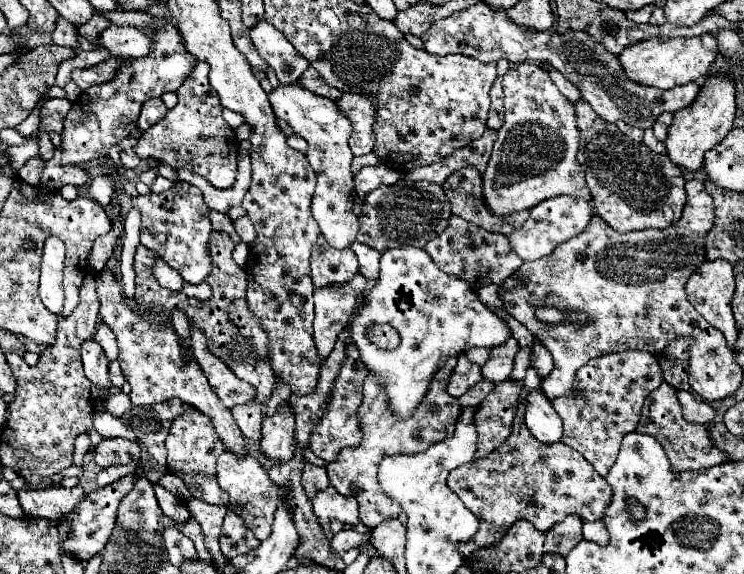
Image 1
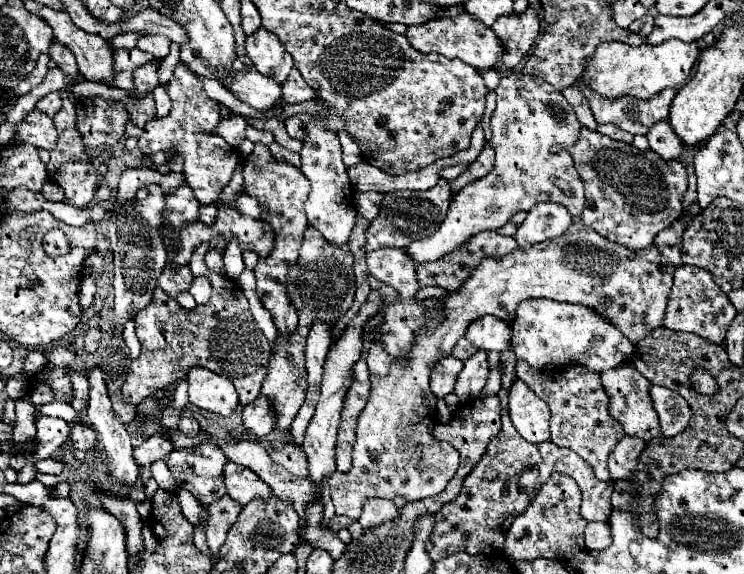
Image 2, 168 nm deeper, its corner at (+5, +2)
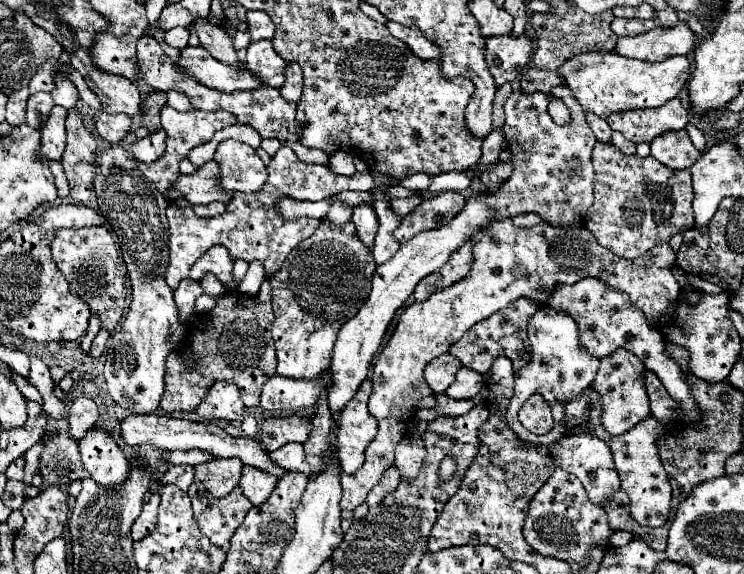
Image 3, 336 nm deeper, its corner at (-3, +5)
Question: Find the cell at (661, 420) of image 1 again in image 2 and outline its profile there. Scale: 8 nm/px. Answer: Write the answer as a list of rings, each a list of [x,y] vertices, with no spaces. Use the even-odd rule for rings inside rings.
[[[622,365],[610,369],[610,371],[604,371],[600,373],[600,383],[604,387],[604,391],[608,393],[610,397],[610,405],[608,405],[608,413],[614,421],[618,421],[626,431],[626,435],[632,435],[632,437],[640,437],[644,439],[646,443],[652,439],[652,437],[658,437],[660,435],[660,425],[658,425],[658,415],[652,407],[652,399],[650,399],[650,381],[644,379],[638,371],[632,371],[630,379],[622,383]]]

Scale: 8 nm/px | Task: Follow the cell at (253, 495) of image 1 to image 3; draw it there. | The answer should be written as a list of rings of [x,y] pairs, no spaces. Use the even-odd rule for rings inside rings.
[[[242,466],[242,476],[238,486],[254,506],[260,506],[268,498],[268,494],[276,488],[276,484],[278,484],[276,476],[256,470],[252,466]]]

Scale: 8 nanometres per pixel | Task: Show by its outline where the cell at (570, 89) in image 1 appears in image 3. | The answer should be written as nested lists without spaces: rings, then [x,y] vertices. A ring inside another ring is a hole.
[[[586,114],[586,120],[588,120],[588,124],[590,124],[590,128],[592,128],[592,132],[594,132],[594,136],[596,136],[598,140],[610,142],[612,130],[610,130],[610,126],[606,124],[606,120],[602,120],[602,118],[596,116],[596,114]]]

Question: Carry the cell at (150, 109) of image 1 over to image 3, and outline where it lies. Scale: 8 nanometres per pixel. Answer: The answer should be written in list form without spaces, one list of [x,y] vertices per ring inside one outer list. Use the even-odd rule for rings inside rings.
[[[152,90],[144,104],[142,104],[142,126],[146,126],[150,132],[158,130],[158,118],[160,118],[160,110],[166,104],[166,94],[160,90]]]

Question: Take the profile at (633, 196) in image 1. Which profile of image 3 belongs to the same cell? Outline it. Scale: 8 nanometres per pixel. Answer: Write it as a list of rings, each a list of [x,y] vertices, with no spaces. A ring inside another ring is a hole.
[[[596,142],[592,152],[594,164],[594,204],[590,206],[584,226],[596,240],[620,258],[638,258],[650,248],[668,242],[676,232],[694,226],[692,214],[692,178],[690,170],[672,170],[656,158],[626,156],[612,142]]]

